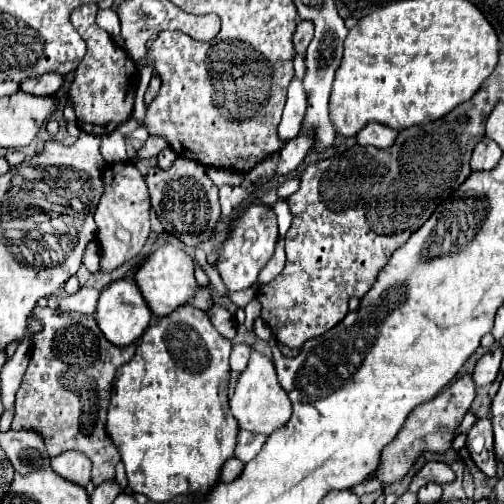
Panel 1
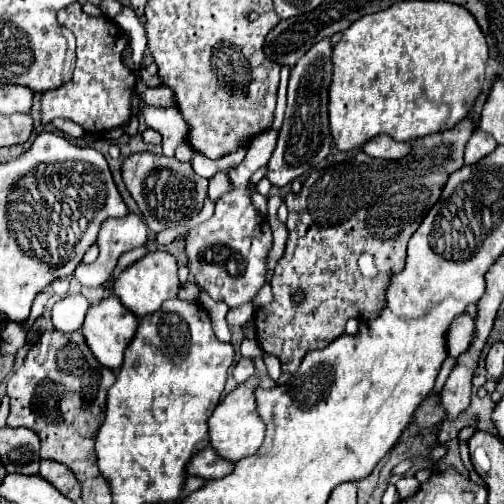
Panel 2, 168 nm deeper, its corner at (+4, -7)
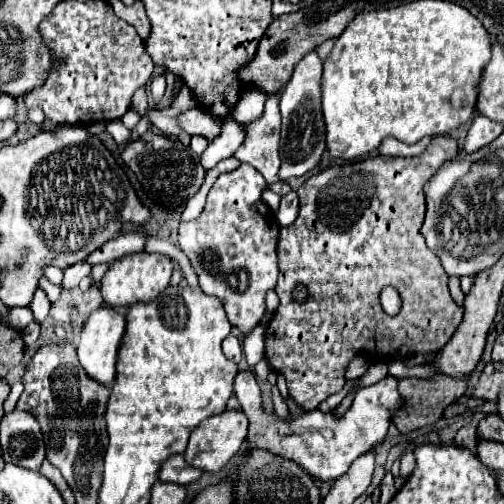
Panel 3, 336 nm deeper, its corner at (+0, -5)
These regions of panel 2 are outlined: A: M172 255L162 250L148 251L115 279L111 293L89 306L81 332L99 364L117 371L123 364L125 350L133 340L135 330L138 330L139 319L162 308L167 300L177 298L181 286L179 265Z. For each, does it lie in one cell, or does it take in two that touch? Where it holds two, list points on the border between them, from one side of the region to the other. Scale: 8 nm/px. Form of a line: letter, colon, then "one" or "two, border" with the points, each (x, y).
A: two, border (110, 293), (125, 305), (139, 318)

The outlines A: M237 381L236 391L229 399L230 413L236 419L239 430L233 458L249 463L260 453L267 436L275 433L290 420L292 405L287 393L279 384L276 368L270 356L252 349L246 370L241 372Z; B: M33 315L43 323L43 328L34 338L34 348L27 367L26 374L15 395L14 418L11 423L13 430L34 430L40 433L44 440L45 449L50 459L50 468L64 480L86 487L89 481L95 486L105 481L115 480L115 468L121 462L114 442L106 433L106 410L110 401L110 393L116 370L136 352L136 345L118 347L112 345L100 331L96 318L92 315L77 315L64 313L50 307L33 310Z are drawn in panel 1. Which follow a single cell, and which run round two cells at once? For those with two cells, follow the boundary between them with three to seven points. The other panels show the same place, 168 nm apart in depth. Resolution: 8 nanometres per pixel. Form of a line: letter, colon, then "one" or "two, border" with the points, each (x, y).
A: two, border (239, 430), (248, 430), (266, 436)
B: two, border (51, 458), (65, 450), (81, 452), (91, 463), (91, 480)

